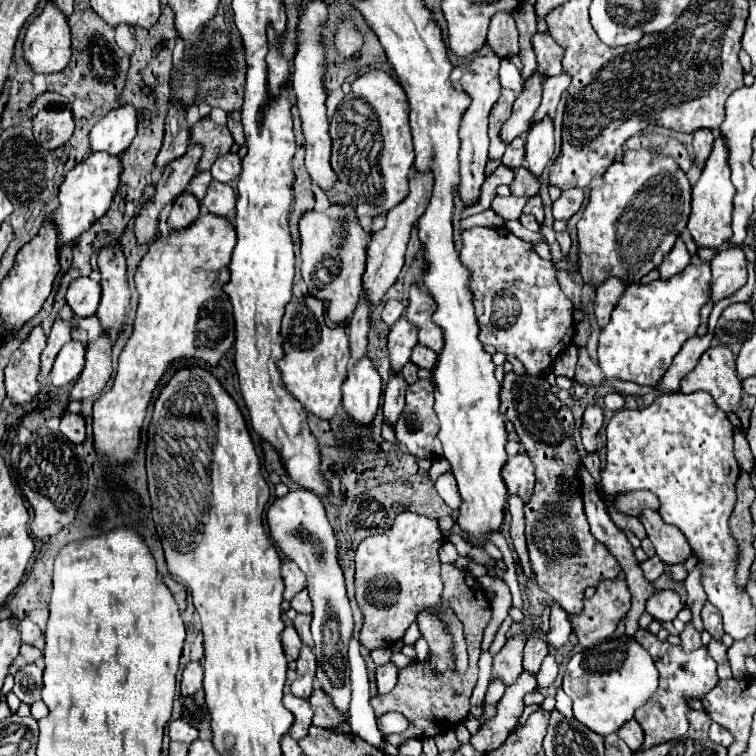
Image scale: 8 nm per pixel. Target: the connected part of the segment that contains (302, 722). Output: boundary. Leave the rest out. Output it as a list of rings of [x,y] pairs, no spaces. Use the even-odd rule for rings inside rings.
[[[285,692],[283,702],[285,702],[285,708],[289,708],[293,712],[293,716],[295,716],[295,722],[289,728],[289,734],[291,734],[293,740],[299,740],[299,738],[303,738],[307,734],[307,730],[311,726],[313,710],[309,706],[309,700],[299,698],[299,696],[293,696],[291,692]]]

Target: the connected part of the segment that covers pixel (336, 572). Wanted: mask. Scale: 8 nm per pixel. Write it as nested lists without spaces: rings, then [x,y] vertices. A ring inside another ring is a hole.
[[[291,490],[287,496],[277,498],[269,506],[269,530],[277,548],[285,552],[289,560],[293,560],[307,576],[307,590],[313,600],[311,632],[317,656],[315,682],[321,686],[321,690],[329,696],[333,708],[347,722],[351,702],[351,668],[347,666],[347,644],[353,632],[353,616],[345,592],[343,572],[337,562],[335,534],[327,522],[323,502],[311,490]]]

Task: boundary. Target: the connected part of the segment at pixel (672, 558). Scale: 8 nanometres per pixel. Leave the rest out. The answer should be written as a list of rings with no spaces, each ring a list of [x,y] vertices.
[[[645,510],[639,520],[643,522],[657,556],[665,564],[683,564],[691,556],[691,548],[677,526],[667,526],[655,510]]]

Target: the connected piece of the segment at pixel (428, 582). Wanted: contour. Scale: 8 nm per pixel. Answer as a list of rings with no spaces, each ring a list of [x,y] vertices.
[[[401,512],[389,530],[385,530],[383,534],[375,534],[371,538],[365,538],[357,546],[357,550],[355,550],[355,600],[363,612],[363,626],[359,632],[359,642],[369,652],[373,652],[377,648],[391,648],[405,634],[405,630],[415,622],[417,614],[423,610],[429,610],[431,614],[435,614],[443,622],[445,632],[453,638],[455,670],[459,674],[465,674],[469,656],[467,656],[467,642],[463,636],[463,624],[443,604],[443,596],[441,596],[443,582],[439,578],[441,562],[439,562],[439,554],[437,554],[441,544],[443,544],[443,534],[441,534],[435,518],[421,516],[415,512]]]

